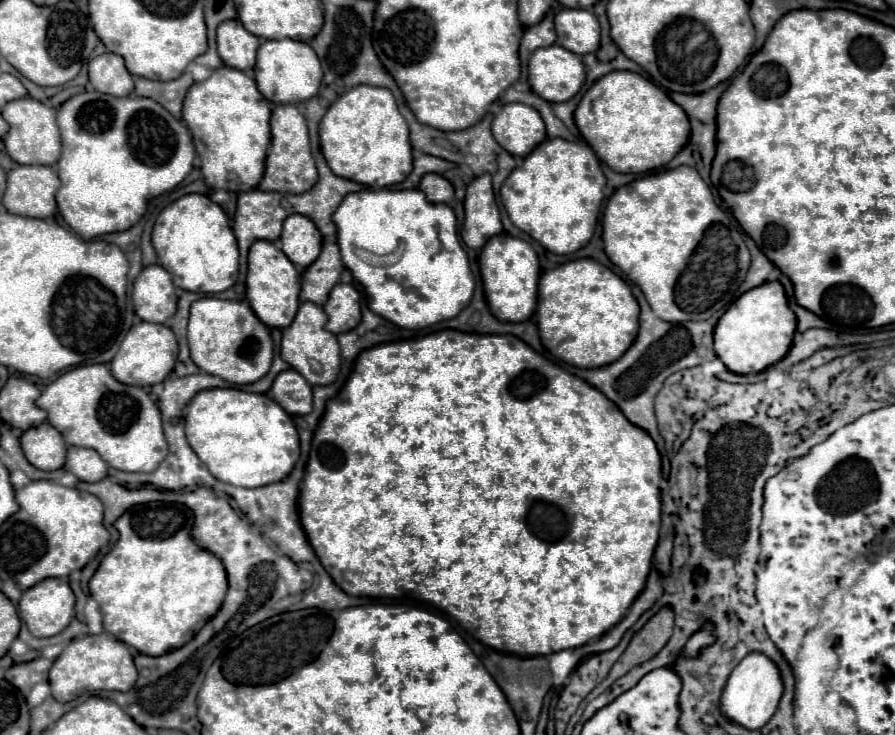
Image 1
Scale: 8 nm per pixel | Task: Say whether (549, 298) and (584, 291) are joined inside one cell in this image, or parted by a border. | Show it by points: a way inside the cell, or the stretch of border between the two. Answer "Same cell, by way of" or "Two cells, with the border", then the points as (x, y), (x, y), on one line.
Same cell, by way of (555, 307), (570, 307), (582, 298)

